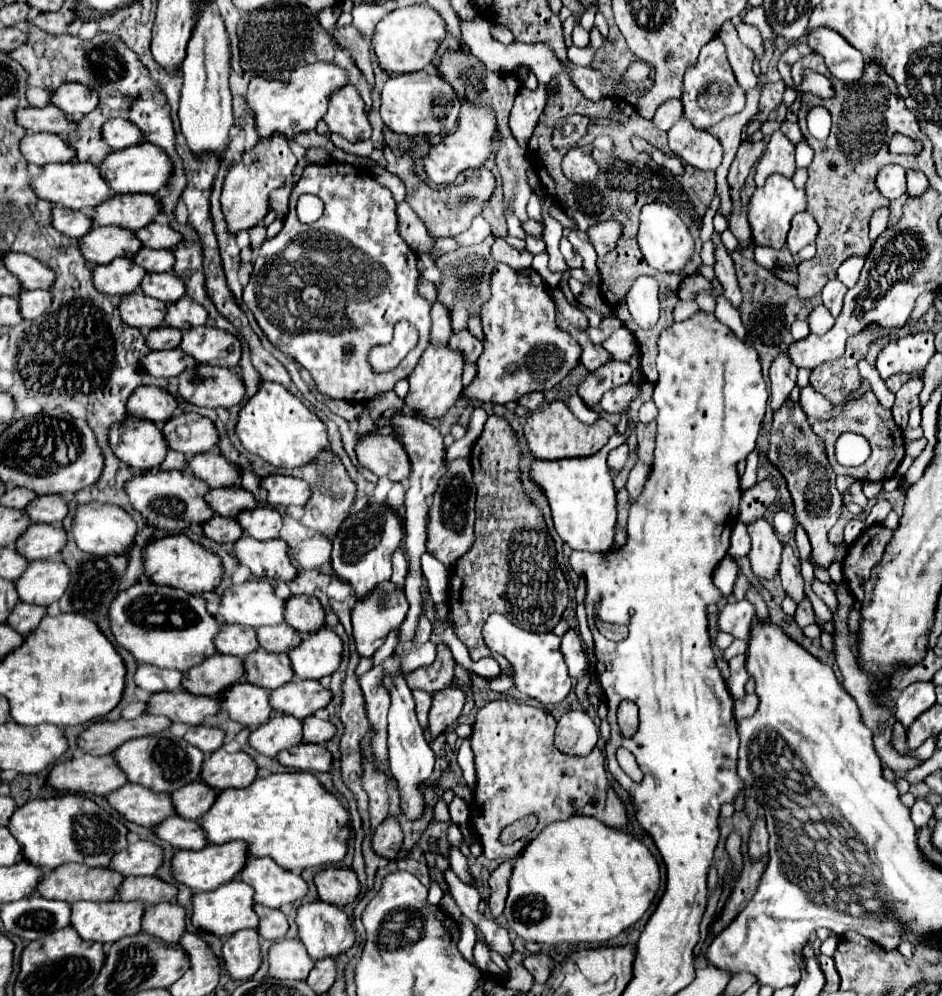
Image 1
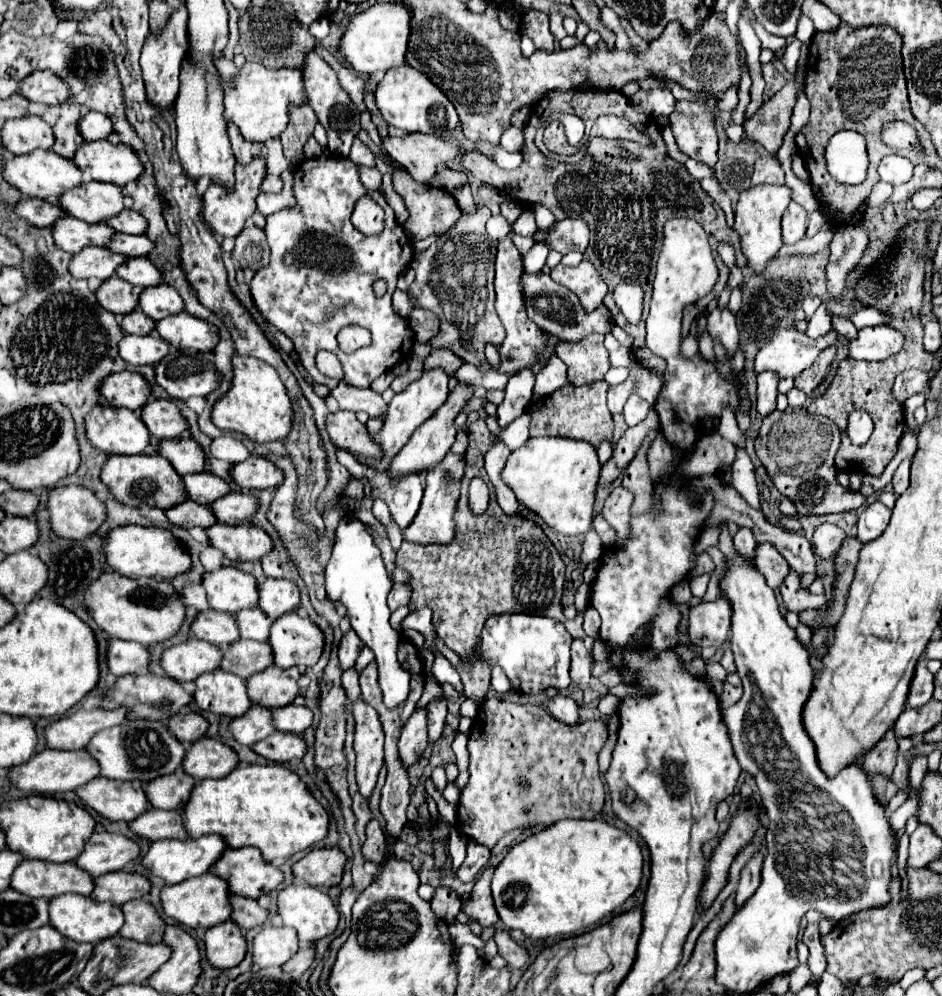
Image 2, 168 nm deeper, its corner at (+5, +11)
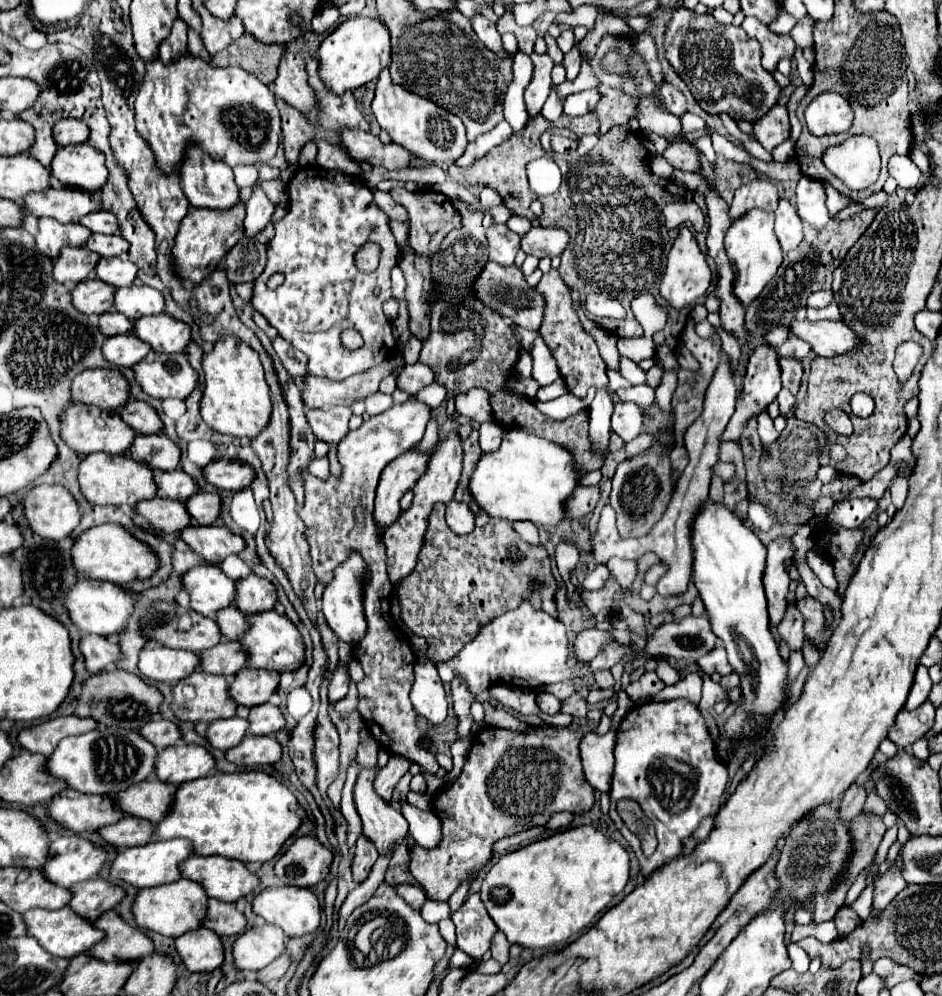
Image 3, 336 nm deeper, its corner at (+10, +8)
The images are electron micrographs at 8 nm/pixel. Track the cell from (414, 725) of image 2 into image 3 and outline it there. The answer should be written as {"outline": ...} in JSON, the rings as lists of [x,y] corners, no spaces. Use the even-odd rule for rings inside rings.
{"outline":[[[391,755],[389,763],[379,769],[377,777],[375,777],[375,791],[385,799],[385,801],[391,801],[391,793],[395,789],[395,785],[399,783],[399,779],[409,771],[411,767],[411,761],[407,757],[401,757],[401,755]]]}

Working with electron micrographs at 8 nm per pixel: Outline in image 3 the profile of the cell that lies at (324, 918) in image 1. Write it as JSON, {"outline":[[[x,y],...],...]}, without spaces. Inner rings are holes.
{"outline":[[[271,887],[253,899],[253,911],[267,923],[277,925],[287,937],[315,933],[321,921],[321,905],[311,889]]]}

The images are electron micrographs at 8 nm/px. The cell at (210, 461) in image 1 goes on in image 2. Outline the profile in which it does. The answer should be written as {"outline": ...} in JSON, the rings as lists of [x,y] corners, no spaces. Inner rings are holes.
{"outline":[[[190,436],[162,440],[158,444],[158,454],[168,458],[168,462],[176,472],[180,472],[180,476],[204,470],[204,452]]]}

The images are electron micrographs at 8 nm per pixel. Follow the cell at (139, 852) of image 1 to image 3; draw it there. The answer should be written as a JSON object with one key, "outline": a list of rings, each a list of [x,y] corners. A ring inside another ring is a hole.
{"outline":[[[71,835],[51,843],[49,859],[43,865],[47,879],[63,887],[71,887],[81,881],[99,877],[103,865],[109,859],[109,851],[101,845],[93,845],[89,839]]]}

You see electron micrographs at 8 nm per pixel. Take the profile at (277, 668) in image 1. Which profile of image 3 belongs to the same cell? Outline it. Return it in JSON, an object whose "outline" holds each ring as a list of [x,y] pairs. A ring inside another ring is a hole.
{"outline":[[[223,639],[219,645],[213,647],[213,651],[201,653],[201,669],[213,675],[223,675],[229,681],[245,665],[247,665],[247,655],[239,641]]]}

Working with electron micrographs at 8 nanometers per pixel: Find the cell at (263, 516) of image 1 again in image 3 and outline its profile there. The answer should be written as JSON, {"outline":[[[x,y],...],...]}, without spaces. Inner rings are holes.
{"outline":[[[199,491],[189,499],[187,511],[197,525],[213,525],[219,521],[221,515],[221,497],[217,493]]]}

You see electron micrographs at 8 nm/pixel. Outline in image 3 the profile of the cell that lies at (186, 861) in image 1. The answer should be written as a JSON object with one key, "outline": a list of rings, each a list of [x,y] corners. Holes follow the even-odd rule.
{"outline":[[[171,839],[171,841],[151,841],[141,847],[131,847],[123,849],[119,857],[111,865],[111,875],[119,877],[121,881],[135,885],[139,889],[145,887],[157,887],[157,885],[167,885],[173,883],[181,877],[179,865],[193,855],[193,845],[187,843],[185,839]]]}

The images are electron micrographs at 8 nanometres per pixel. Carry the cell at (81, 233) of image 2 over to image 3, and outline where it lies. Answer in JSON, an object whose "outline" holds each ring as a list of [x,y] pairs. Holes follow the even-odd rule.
{"outline":[[[39,219],[39,233],[35,235],[39,251],[43,251],[47,257],[57,259],[61,253],[61,247],[71,245],[71,247],[83,247],[85,241],[89,239],[91,231],[79,223],[69,223],[63,225],[55,219]]]}

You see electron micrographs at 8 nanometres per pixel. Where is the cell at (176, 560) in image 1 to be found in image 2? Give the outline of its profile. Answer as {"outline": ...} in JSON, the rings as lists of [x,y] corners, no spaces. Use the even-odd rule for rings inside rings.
{"outline":[[[118,526],[102,544],[104,558],[110,570],[120,572],[128,578],[174,578],[190,568],[190,556],[188,552],[178,544],[178,540],[168,532],[160,528],[148,528],[148,526]]]}

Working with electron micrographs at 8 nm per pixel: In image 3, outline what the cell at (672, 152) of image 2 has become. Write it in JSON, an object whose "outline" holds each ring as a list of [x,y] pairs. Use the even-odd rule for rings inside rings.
{"outline":[[[661,154],[652,157],[651,172],[664,179],[669,179],[673,172],[673,167]]]}

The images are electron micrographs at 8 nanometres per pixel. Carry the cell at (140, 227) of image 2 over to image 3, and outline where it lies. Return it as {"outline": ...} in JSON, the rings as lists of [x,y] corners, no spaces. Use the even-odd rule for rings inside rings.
{"outline":[[[97,211],[95,215],[85,215],[85,219],[79,221],[81,225],[85,225],[87,229],[91,229],[93,233],[107,233],[107,235],[115,235],[119,233],[119,223],[113,211]]]}

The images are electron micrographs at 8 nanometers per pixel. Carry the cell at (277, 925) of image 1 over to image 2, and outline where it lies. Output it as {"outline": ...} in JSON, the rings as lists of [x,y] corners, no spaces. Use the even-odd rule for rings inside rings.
{"outline":[[[232,894],[230,898],[230,904],[232,904],[232,922],[236,922],[242,930],[250,930],[254,926],[262,926],[268,918],[268,912],[264,908],[258,906],[256,900],[252,898],[242,898],[242,896],[236,896]]]}

